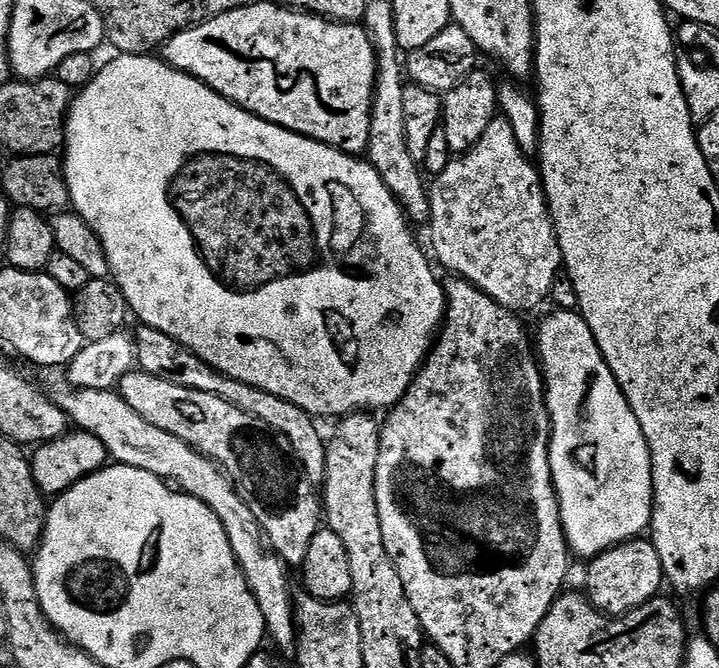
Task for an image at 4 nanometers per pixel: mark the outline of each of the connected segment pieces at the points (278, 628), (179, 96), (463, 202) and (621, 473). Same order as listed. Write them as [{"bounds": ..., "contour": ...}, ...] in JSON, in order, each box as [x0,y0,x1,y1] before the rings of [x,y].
[{"bounds":[51,387,295,649],"contour":[[[63,387],[51,390],[51,399],[65,412],[77,429],[98,437],[115,463],[146,470],[159,476],[161,480],[179,486],[187,495],[198,498],[206,506],[210,506],[214,514],[218,514],[228,534],[228,541],[234,550],[236,560],[244,571],[248,588],[251,589],[262,610],[267,635],[278,647],[295,649],[294,592],[293,589],[288,589],[289,569],[279,556],[270,554],[255,511],[236,491],[235,483],[225,476],[224,469],[215,460],[209,460],[186,442],[174,438],[174,434],[166,434],[166,430],[158,430],[158,426],[146,422],[142,414],[134,414],[134,410],[130,410],[130,406],[121,398],[119,391],[99,392],[93,388]]]},{"bounds":[62,54,446,418],"contour":[[[120,54],[112,60],[104,69],[102,67],[95,73],[92,80],[79,89],[78,95],[73,99],[72,106],[68,110],[68,123],[66,125],[66,153],[62,163],[64,165],[64,177],[68,180],[68,197],[71,207],[81,218],[92,227],[98,234],[102,246],[106,250],[108,267],[114,282],[122,290],[126,298],[131,315],[137,316],[140,324],[149,324],[154,330],[162,330],[162,334],[170,334],[182,346],[186,346],[198,358],[202,358],[211,368],[217,372],[234,378],[238,382],[246,382],[250,386],[266,390],[302,410],[306,410],[313,418],[320,416],[336,416],[343,418],[353,412],[361,410],[376,410],[372,408],[384,408],[391,410],[400,403],[400,399],[406,394],[406,390],[412,385],[412,380],[420,370],[420,365],[424,363],[427,355],[432,350],[433,343],[444,322],[444,310],[446,301],[444,298],[444,285],[432,273],[432,268],[428,265],[428,260],[424,257],[424,252],[420,249],[420,244],[416,241],[416,236],[411,232],[410,221],[401,208],[399,202],[394,198],[394,194],[386,186],[386,182],[378,174],[378,170],[367,159],[358,156],[349,156],[347,152],[339,152],[337,148],[332,148],[328,144],[319,144],[316,140],[310,140],[307,136],[300,136],[296,132],[291,132],[285,128],[279,128],[277,124],[271,124],[256,116],[252,112],[247,112],[245,108],[240,108],[236,104],[229,102],[219,92],[208,88],[200,80],[195,80],[187,72],[180,72],[173,68],[171,64],[155,55],[145,54],[134,56],[131,54]]]},{"bounds":[430,118,564,310],"contour":[[[497,118],[490,122],[490,126],[486,126],[486,134],[482,134],[469,152],[452,158],[440,176],[430,184],[430,229],[432,248],[437,258],[452,271],[449,273],[468,280],[474,287],[481,288],[491,300],[513,310],[536,308],[544,299],[547,301],[561,275],[564,262],[542,177],[537,165],[527,159],[531,160],[524,149],[518,146],[514,126],[508,120]]]},{"bounds":[540,310,652,558],"contour":[[[556,310],[553,316],[540,328],[540,336],[544,340],[558,340],[554,344],[556,356],[543,360],[545,369],[558,371],[558,376],[549,377],[549,406],[548,412],[552,416],[552,441],[550,442],[550,470],[552,471],[552,481],[556,487],[556,497],[560,503],[560,521],[564,524],[564,537],[568,539],[568,547],[573,553],[576,552],[585,558],[591,558],[602,554],[607,548],[613,548],[615,544],[624,544],[628,540],[635,540],[643,537],[649,531],[652,522],[652,459],[646,438],[642,434],[642,426],[638,426],[638,418],[634,410],[624,397],[624,391],[620,388],[620,383],[614,378],[610,366],[605,362],[604,356],[600,353],[600,347],[596,344],[594,334],[590,330],[584,317],[576,310]]]}]

